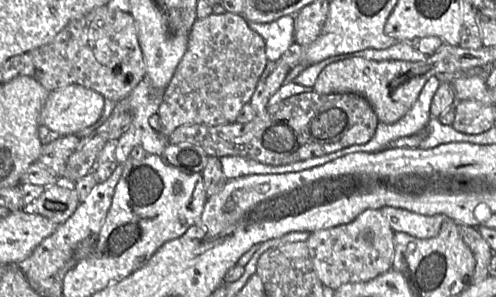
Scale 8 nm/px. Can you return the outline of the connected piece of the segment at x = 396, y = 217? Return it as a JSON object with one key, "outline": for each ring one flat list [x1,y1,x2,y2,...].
{"outline":[[383,207,380,211,395,233,404,232,421,239,437,236,442,224,447,219,441,214,434,216,420,215,394,207]]}

